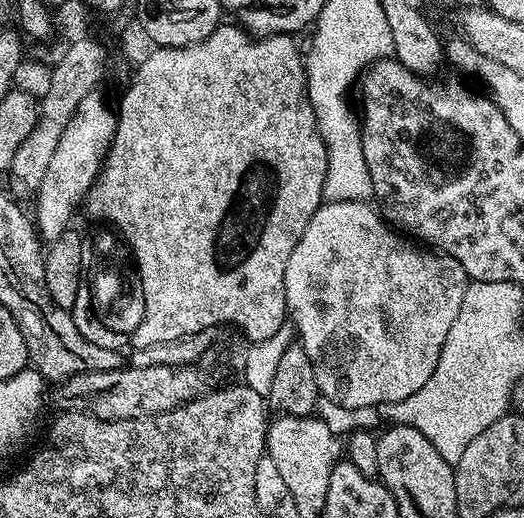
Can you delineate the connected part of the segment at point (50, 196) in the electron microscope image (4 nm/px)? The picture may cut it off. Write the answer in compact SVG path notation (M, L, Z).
M93 89L81 100L81 104L77 104L73 120L69 120L65 132L61 132L61 140L49 160L49 168L45 168L45 176L41 176L41 184L33 195L33 221L44 243L57 240L72 225L75 206L80 207L84 203L89 188L103 169L107 151L111 149L117 114L112 107L111 110L107 107L106 100L99 93L98 89Z

